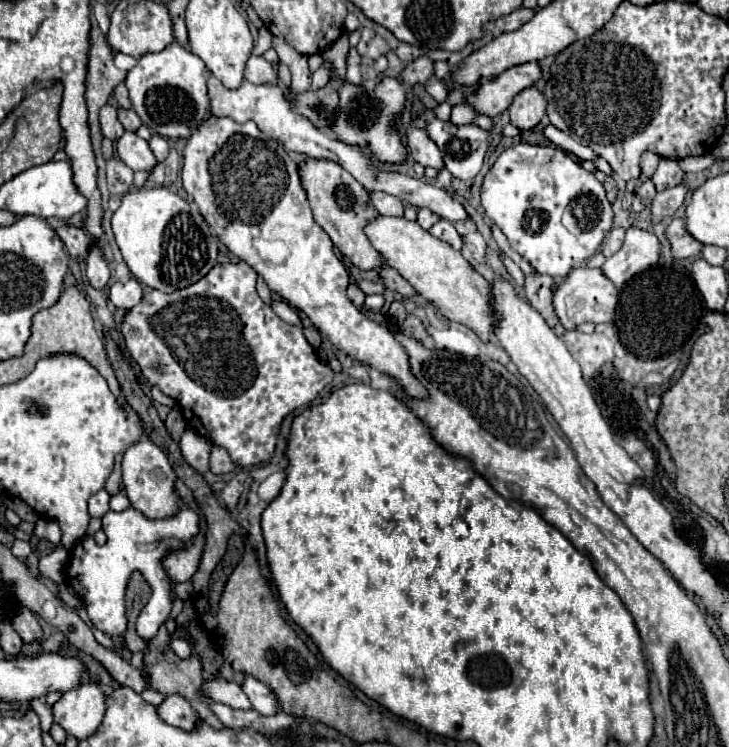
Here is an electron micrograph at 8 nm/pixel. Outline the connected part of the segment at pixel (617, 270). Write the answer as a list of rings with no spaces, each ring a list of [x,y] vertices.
[[[630,227],[626,231],[620,251],[608,257],[600,269],[616,285],[616,289],[620,289],[628,279],[656,265],[658,251],[660,251],[660,243],[656,235]]]

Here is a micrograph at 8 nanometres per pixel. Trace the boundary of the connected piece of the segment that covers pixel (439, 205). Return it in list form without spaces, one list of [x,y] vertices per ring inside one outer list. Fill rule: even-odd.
[[[208,73],[206,79],[208,79],[208,97],[210,97],[210,113],[212,115],[230,117],[238,123],[246,123],[246,121],[252,119],[264,135],[282,143],[286,149],[298,151],[298,153],[304,153],[304,155],[310,155],[310,157],[318,157],[318,159],[336,161],[350,175],[354,175],[354,179],[358,183],[362,183],[368,191],[374,191],[374,189],[388,191],[388,193],[396,195],[398,199],[402,199],[404,203],[410,203],[414,207],[426,207],[426,209],[434,211],[436,215],[440,215],[442,219],[448,219],[448,221],[462,221],[462,219],[468,217],[462,203],[454,201],[444,189],[438,189],[430,183],[424,183],[422,179],[402,175],[398,171],[378,169],[378,165],[366,155],[364,147],[344,143],[332,133],[322,133],[320,129],[314,129],[310,125],[310,121],[306,121],[304,117],[298,117],[298,113],[294,113],[290,109],[290,105],[286,105],[284,91],[278,85],[254,85],[250,81],[242,81],[242,85],[238,89],[226,89],[212,73]]]

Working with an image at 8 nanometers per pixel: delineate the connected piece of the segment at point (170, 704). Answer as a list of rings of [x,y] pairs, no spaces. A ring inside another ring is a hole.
[[[168,695],[158,707],[158,715],[172,727],[192,731],[198,723],[198,715],[182,695]]]

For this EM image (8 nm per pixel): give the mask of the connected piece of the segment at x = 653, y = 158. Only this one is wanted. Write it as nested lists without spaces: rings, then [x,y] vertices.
[[[646,151],[646,153],[642,155],[642,163],[640,163],[642,175],[644,175],[644,177],[652,177],[654,171],[656,171],[656,167],[658,167],[658,161],[660,161],[660,157],[658,157],[656,153]]]

